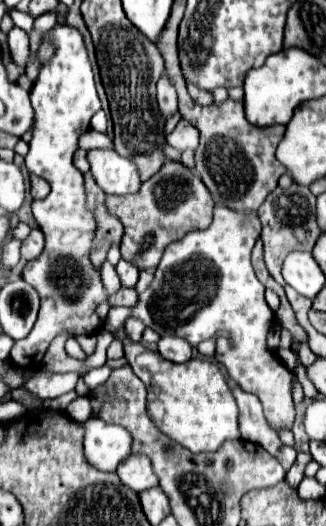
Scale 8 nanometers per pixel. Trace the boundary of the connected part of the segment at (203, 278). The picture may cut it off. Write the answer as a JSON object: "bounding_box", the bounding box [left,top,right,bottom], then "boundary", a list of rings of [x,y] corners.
{"bounding_box":[104,206,295,432],"boundary":[[[224,206],[214,208],[214,220],[206,230],[196,230],[188,236],[184,236],[178,242],[172,242],[164,256],[160,266],[156,268],[156,276],[152,286],[140,294],[140,302],[134,308],[110,308],[106,316],[104,328],[108,332],[114,332],[116,328],[124,326],[128,316],[136,316],[144,320],[146,326],[156,330],[160,336],[178,336],[188,340],[192,346],[198,346],[202,340],[216,340],[216,354],[214,358],[226,368],[228,376],[246,392],[252,392],[260,398],[264,406],[266,422],[274,432],[282,429],[291,430],[295,420],[295,408],[292,398],[292,374],[284,368],[284,364],[274,356],[274,352],[266,346],[266,334],[274,322],[274,312],[268,308],[264,300],[264,286],[256,278],[250,254],[260,236],[260,220],[256,212],[234,212]]]}

